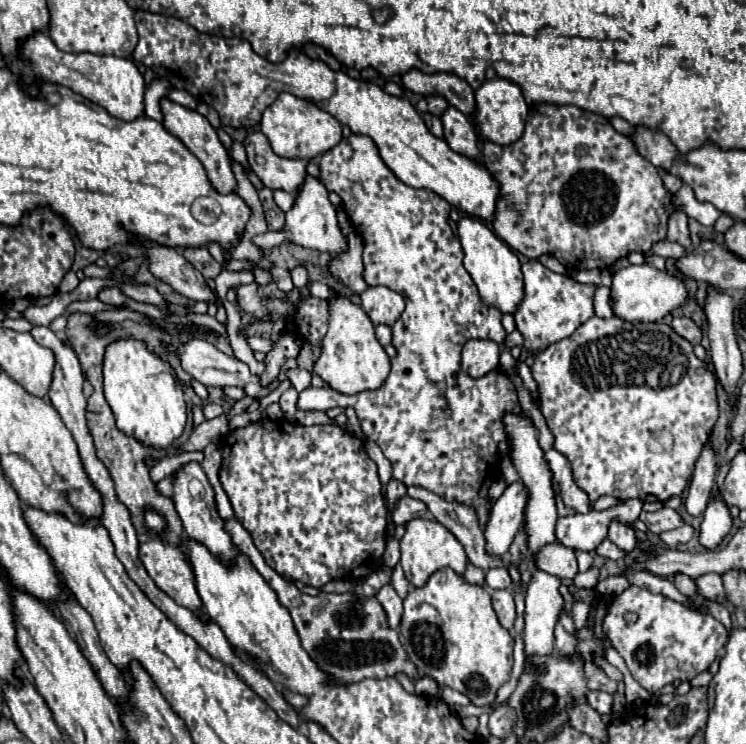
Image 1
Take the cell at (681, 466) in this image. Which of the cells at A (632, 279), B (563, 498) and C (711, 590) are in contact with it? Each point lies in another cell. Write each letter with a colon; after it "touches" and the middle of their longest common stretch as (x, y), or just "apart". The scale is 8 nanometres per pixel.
A: touches (637, 322)
B: touches (572, 474)
C: apart

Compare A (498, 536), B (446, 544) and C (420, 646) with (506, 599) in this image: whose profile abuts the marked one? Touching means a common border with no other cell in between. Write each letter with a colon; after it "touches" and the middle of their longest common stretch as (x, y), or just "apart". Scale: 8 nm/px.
A: apart
B: apart
C: touches (496, 615)

